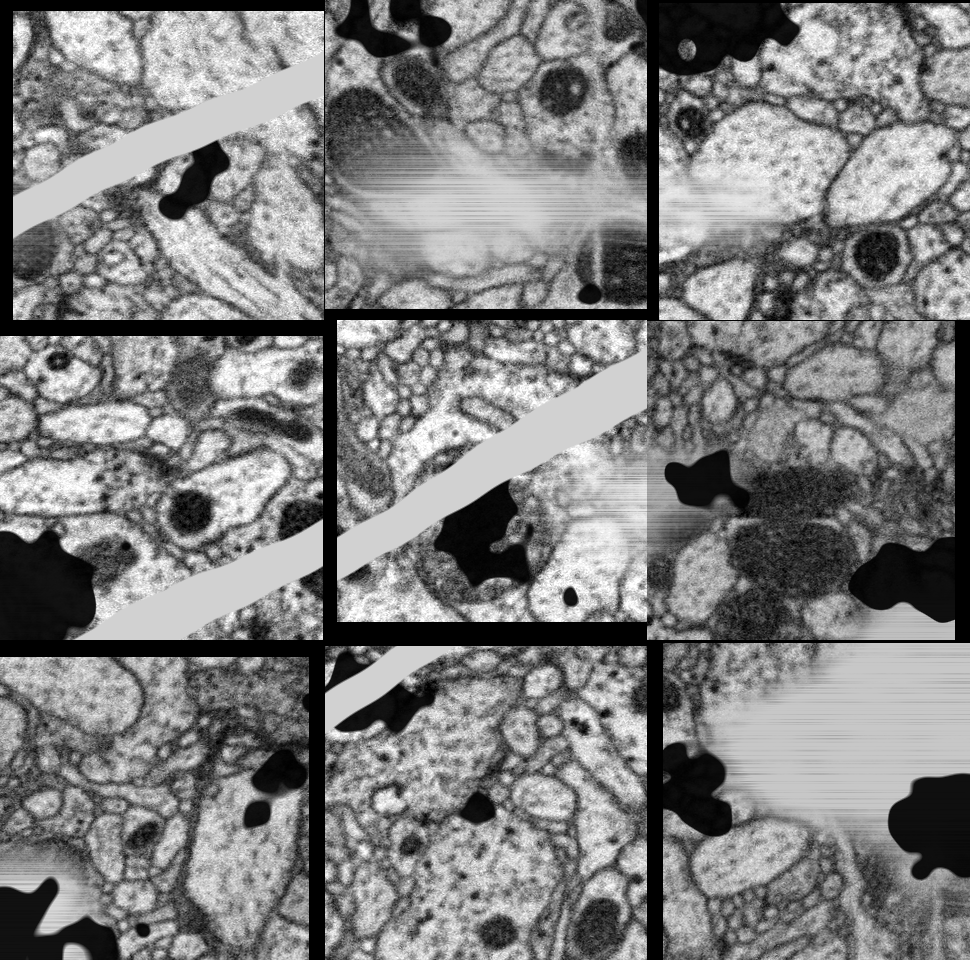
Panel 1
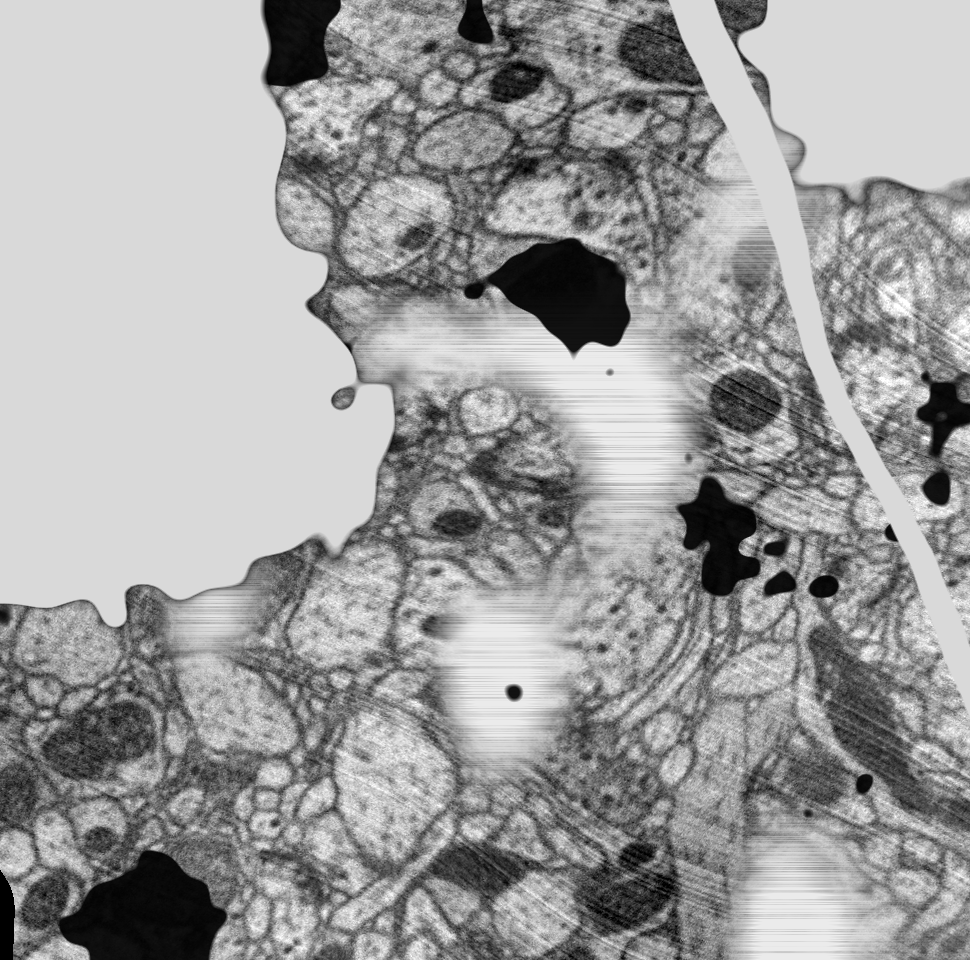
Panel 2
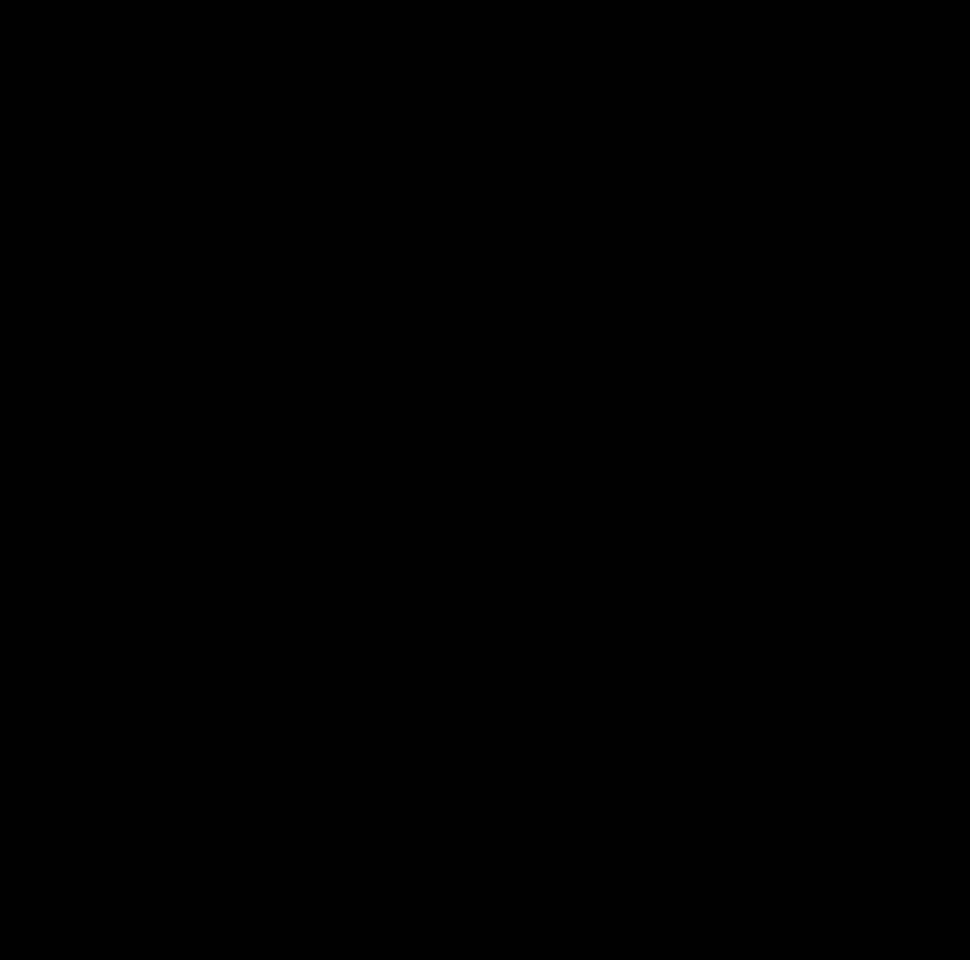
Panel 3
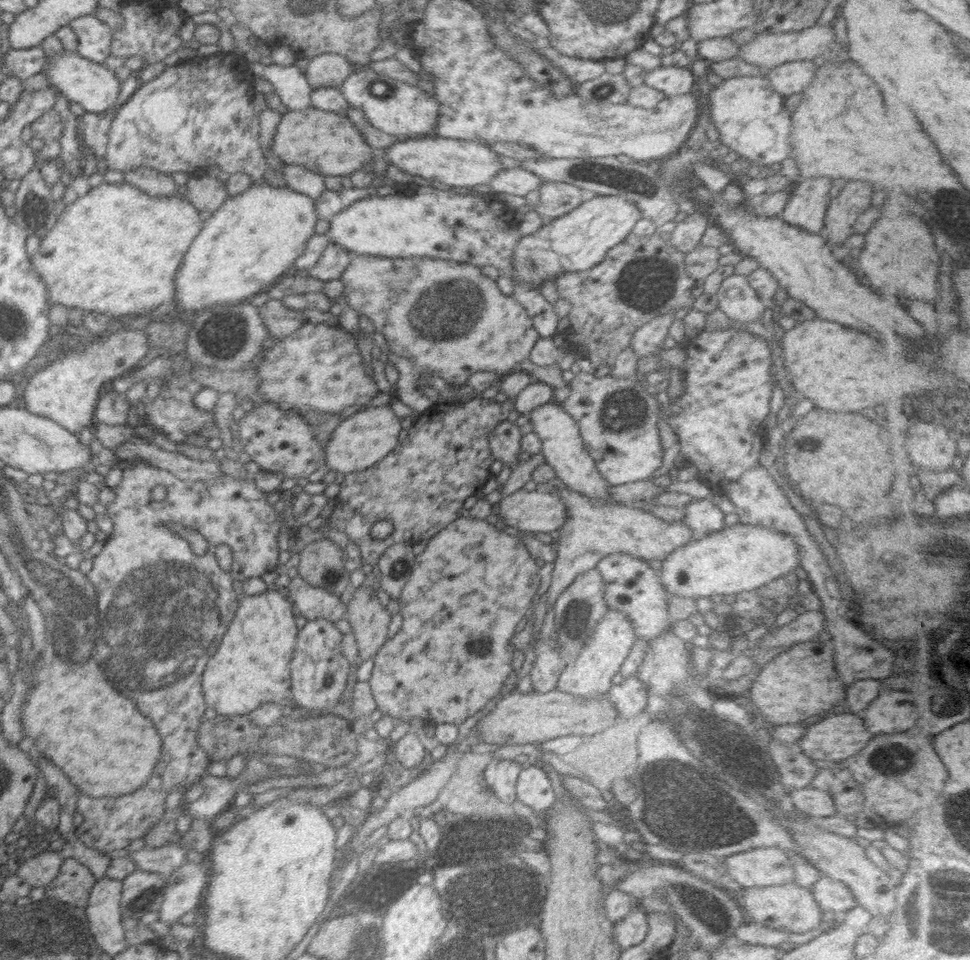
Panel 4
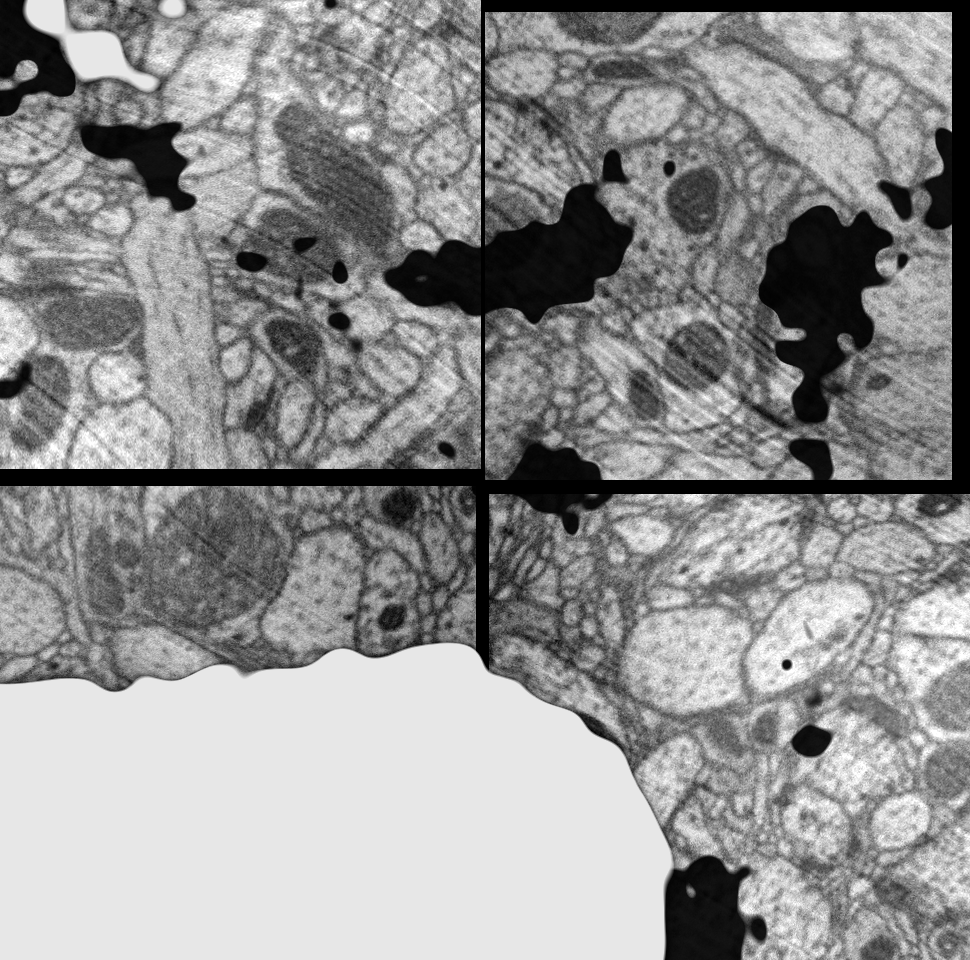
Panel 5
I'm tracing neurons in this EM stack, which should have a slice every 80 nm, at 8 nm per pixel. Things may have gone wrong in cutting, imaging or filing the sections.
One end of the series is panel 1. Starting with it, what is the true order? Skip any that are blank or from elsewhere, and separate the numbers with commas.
1, 4, 5, 2

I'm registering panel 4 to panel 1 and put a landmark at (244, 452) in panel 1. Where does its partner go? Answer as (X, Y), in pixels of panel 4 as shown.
(586, 207)

